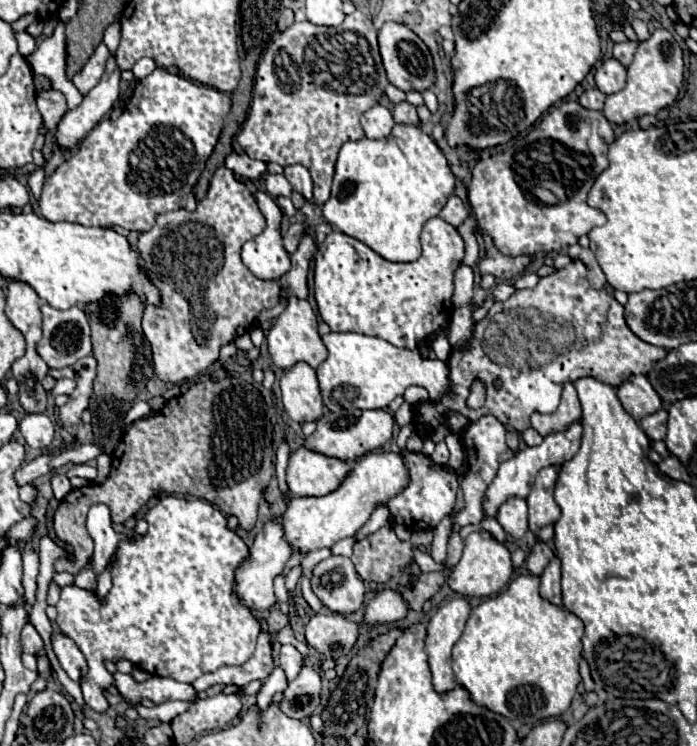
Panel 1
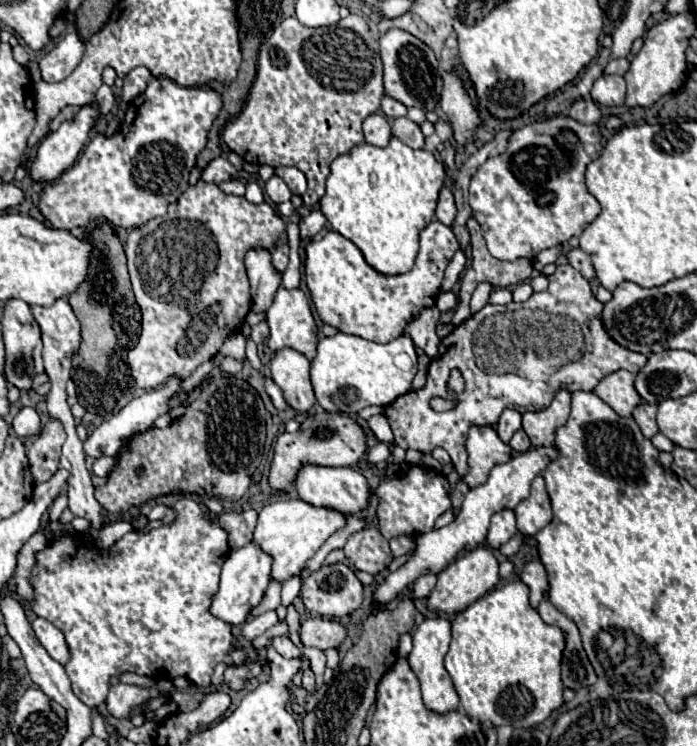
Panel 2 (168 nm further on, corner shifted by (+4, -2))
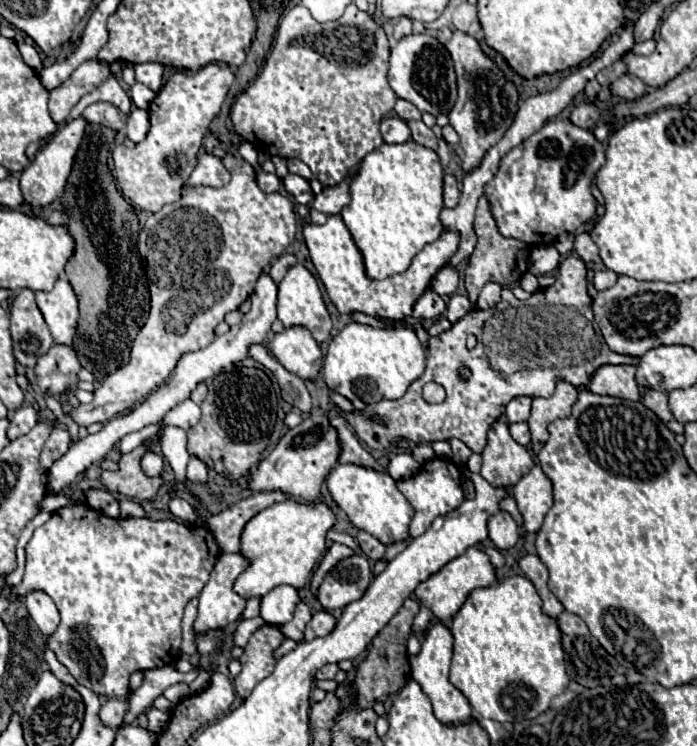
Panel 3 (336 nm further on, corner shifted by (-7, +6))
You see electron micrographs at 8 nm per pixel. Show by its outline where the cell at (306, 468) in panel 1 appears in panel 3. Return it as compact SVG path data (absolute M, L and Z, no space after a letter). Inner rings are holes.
M338 464L330 474L328 474L328 490L336 504L348 514L350 522L386 546L392 542L402 542L408 540L408 528L410 520L414 516L414 508L410 502L402 496L402 492L396 488L396 482L392 480L390 474L380 474L376 470L368 470L362 466L352 466L352 464Z

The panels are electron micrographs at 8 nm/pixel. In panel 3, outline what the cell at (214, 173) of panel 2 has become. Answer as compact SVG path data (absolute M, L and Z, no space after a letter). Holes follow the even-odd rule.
M200 152L198 164L194 172L190 174L186 186L212 186L212 188L222 188L230 180L228 170L224 170L224 164L220 158L214 158L206 152Z

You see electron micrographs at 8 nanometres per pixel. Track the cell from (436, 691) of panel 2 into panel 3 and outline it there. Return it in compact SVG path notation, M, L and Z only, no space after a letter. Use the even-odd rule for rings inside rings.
M438 622L424 636L420 654L410 658L412 680L416 680L420 684L420 688L422 688L422 692L430 698L432 708L434 708L434 716L444 726L460 726L460 724L472 720L472 708L470 708L470 702L464 698L464 694L460 694L460 690L456 690L448 680L450 658L452 658L452 634L442 622Z

